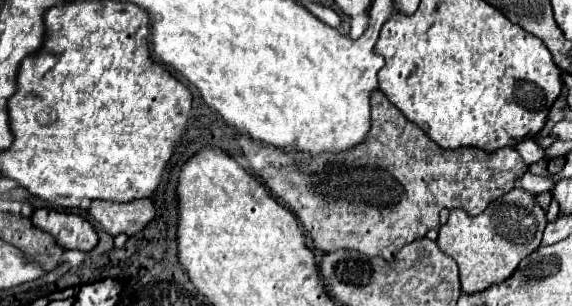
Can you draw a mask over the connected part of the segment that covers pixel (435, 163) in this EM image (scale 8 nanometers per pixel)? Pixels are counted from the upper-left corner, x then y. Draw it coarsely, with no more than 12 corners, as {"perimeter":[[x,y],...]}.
{"perimeter":[[381,90],[347,152],[237,132],[313,246],[395,260],[483,212],[515,148],[445,150]]}

